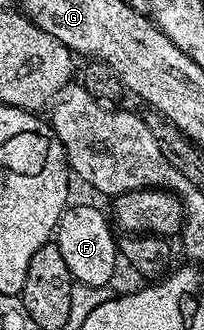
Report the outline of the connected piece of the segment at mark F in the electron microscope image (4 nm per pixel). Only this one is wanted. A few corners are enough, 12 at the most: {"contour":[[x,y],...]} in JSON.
{"contour":[[71,203],[52,240],[77,283],[109,285],[118,240],[105,214]]}

